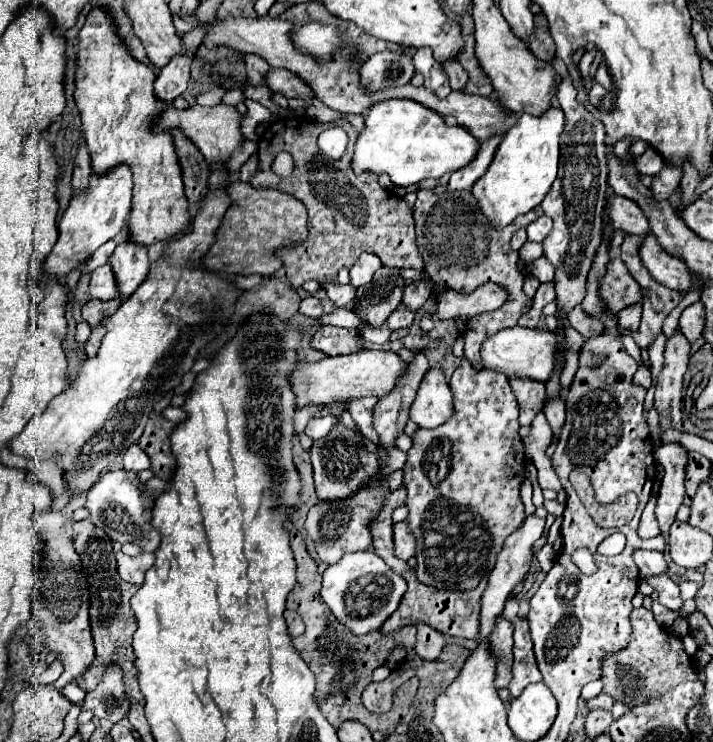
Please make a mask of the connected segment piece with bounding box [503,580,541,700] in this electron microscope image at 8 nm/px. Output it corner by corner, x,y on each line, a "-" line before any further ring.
525,580
513,590
513,594
509,594
509,600
505,602
505,610
503,610
505,618
509,618
515,624
513,678
507,686
509,700
517,698
525,690
527,684
541,680
541,672
537,668
537,660
535,660
535,654
533,654
533,642
531,642
531,636
529,636
529,622
521,620
517,616
517,608
519,608
517,606
517,596
523,590
523,584
525,584

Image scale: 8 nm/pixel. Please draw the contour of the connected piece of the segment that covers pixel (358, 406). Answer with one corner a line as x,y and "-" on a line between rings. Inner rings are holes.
375,396
351,400
349,414
355,420
355,424
359,426
359,430
363,432
363,436
367,436
377,446
377,432
373,430
373,424
371,424
371,414
373,414
375,404
377,404
377,398

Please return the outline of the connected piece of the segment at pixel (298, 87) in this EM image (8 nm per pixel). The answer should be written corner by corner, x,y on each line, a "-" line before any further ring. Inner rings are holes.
271,68
269,76
265,76
265,84
273,92
283,94
285,98
301,98
305,102
313,98
311,88
301,78
297,78
293,72
283,70
283,68

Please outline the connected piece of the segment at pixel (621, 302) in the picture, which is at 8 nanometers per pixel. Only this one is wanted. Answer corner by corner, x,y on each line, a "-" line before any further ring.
619,258
609,260
605,280
601,280
601,300
609,304
609,312
615,316
623,308
641,302
641,294
639,284
629,276
625,264

